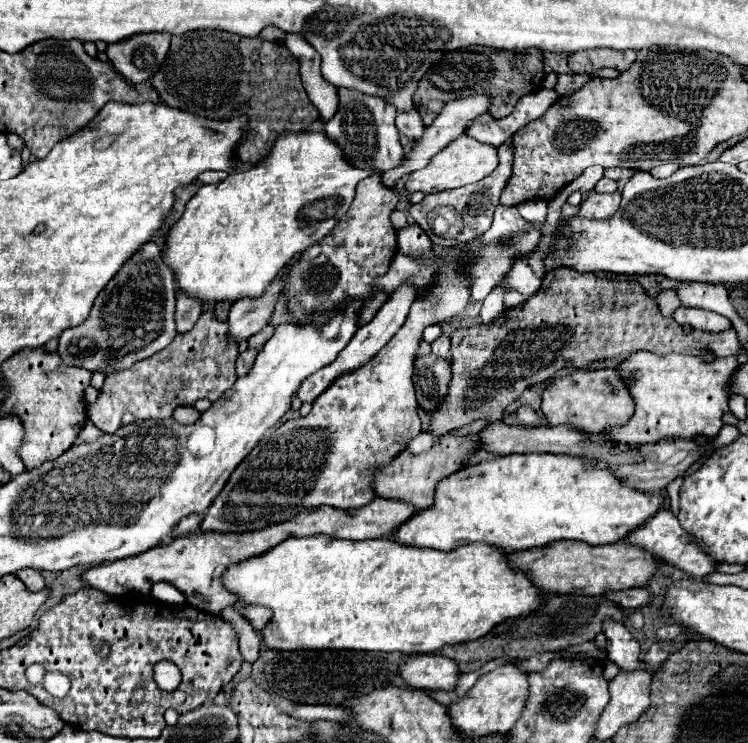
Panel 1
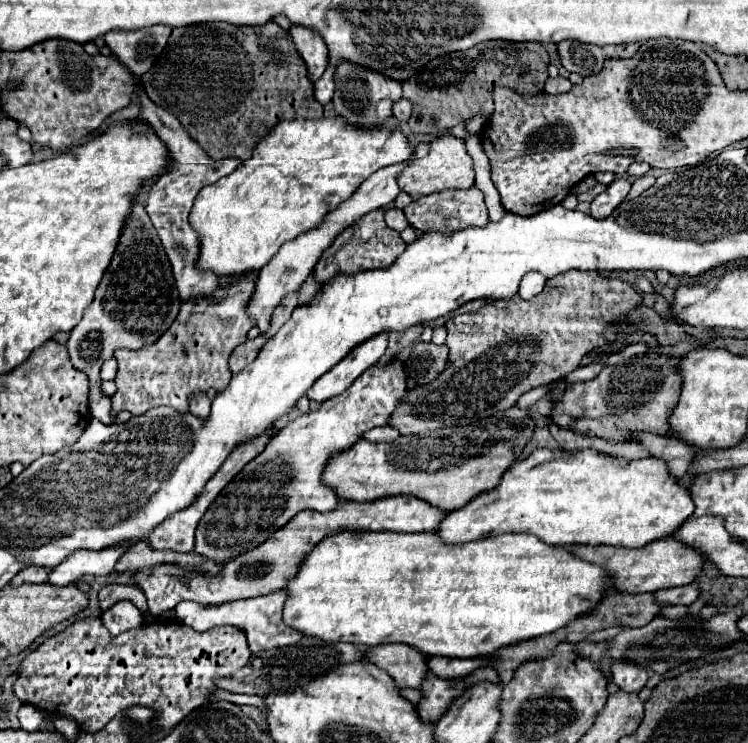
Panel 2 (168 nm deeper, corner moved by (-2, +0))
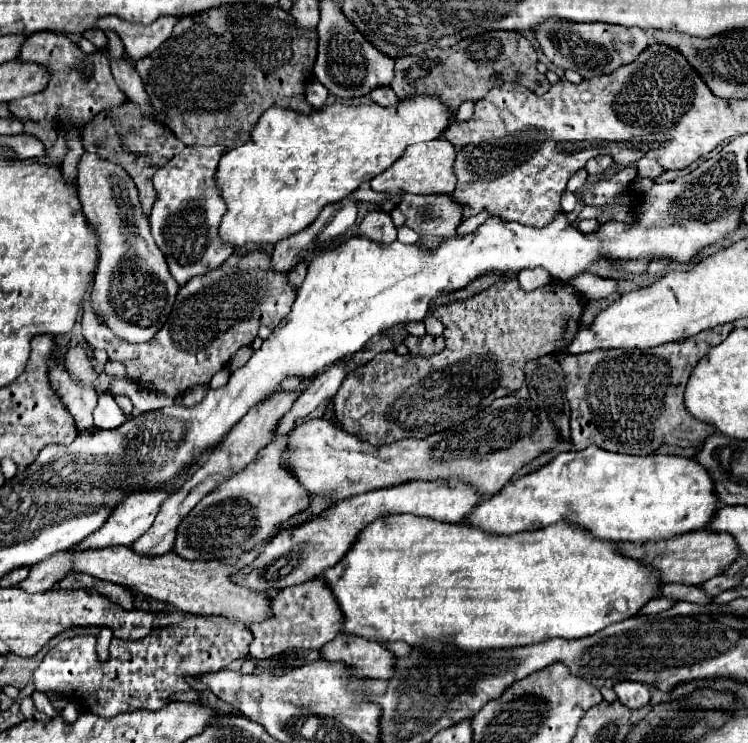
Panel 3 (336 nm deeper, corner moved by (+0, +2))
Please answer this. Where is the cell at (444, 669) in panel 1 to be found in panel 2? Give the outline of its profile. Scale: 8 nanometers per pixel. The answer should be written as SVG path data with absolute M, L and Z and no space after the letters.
M394 643L378 645L366 649L364 657L370 663L384 669L400 689L404 687L418 689L428 673L424 655L420 651L414 651L414 647L402 647Z

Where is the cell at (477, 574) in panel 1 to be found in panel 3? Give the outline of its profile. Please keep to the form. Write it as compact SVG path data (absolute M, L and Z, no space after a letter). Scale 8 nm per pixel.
M390 515L376 519L374 523L366 525L364 531L356 535L354 545L348 549L348 553L334 565L328 567L322 575L322 581L332 591L332 595L338 601L338 607L342 611L342 631L352 635L370 637L372 641L380 643L392 643L392 641L404 641L412 647L422 647L426 641L442 641L442 645L452 645L464 653L476 653L484 649L512 649L522 645L534 645L552 637L564 637L564 639L578 639L592 635L612 623L624 621L632 617L644 603L658 597L660 581L656 581L658 575L652 569L644 569L644 565L638 565L632 559L626 559L622 555L616 555L616 547L612 541L598 541L594 539L586 529L580 529L578 525L566 525L556 523L548 525L538 531L530 533L514 533L514 535L488 535L476 527L468 527L464 523L440 523L430 521L416 515Z

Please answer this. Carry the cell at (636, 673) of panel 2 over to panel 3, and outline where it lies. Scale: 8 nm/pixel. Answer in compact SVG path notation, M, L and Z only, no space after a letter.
M620 681L620 685L614 685L612 689L618 695L618 701L630 709L640 709L650 701L648 685L638 681Z

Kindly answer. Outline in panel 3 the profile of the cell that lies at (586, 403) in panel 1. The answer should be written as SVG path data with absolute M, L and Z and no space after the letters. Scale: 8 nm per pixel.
M732 323L718 325L716 329L708 329L704 333L698 333L686 341L676 343L664 343L652 349L600 349L592 353L582 355L568 355L570 359L564 363L564 375L566 375L566 397L570 403L570 433L572 443L578 451L596 445L606 451L614 453L626 453L626 455L648 455L654 449L658 449L662 443L678 445L678 447L694 447L706 441L708 435L714 433L714 429L706 423L696 421L686 413L682 407L684 401L684 387L686 381L694 369L694 365L708 353L710 347L722 343L732 331Z

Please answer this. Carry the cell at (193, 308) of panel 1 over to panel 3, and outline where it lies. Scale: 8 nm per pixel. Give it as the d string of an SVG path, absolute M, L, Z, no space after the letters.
M222 145L186 147L152 177L156 201L150 213L150 227L178 285L186 285L192 277L220 267L234 253L232 247L222 245L218 239L218 225L226 207L214 187L214 173L224 151Z

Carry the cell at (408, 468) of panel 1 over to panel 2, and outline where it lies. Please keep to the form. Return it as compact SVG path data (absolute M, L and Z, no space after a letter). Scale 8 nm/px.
M516 405L506 411L496 411L488 419L480 419L478 423L466 427L444 427L432 431L426 437L408 437L402 435L394 443L370 443L356 441L352 447L330 455L324 471L322 483L334 489L338 499L346 501L374 501L388 495L416 495L420 499L428 499L430 505L436 505L444 511L456 511L472 501L476 495L492 491L506 469L518 459L524 447L530 443L534 433L534 419L526 409L518 409Z

